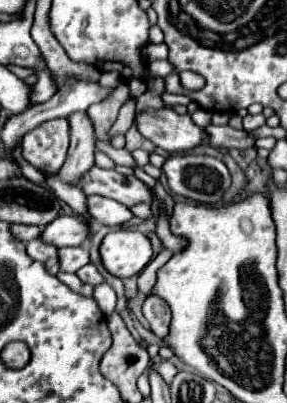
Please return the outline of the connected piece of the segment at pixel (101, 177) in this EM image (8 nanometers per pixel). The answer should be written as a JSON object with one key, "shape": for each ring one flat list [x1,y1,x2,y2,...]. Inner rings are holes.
{"shape":[[96,165,76,181,76,187,80,187,86,195,116,199,126,207,154,201,152,191,148,191,148,187,138,177,126,177,114,169,100,169]]}

